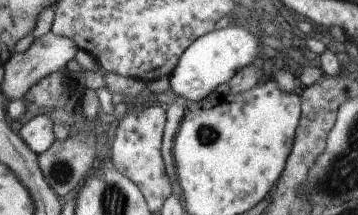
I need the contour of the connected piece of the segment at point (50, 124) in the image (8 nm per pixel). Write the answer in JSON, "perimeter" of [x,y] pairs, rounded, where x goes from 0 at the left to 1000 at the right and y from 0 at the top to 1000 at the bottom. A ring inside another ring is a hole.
{"perimeter":[[[117,530],[92,558],[81,558],[61,591],[56,623],[95,707],[117,721],[156,665],[151,581],[154,549],[145,535]]]}

